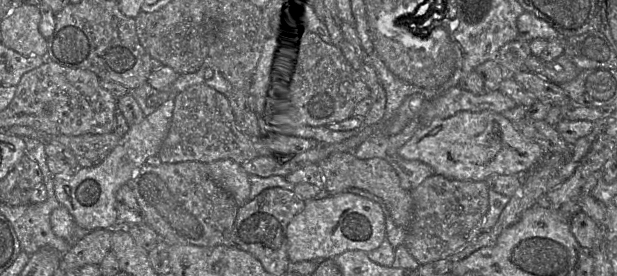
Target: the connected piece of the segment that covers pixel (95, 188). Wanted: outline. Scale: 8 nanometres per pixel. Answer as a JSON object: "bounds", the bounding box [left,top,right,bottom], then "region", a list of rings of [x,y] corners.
{"bounds":[54,99,175,231],"region":[[[168,99],[153,113],[143,118],[141,122],[129,128],[112,152],[98,165],[75,168],[72,174],[54,174],[55,195],[61,205],[65,206],[74,217],[76,224],[89,231],[96,229],[113,229],[120,226],[116,208],[116,194],[121,186],[129,184],[135,173],[146,164],[149,158],[158,156],[160,148],[166,139],[173,117],[175,101]]]}

